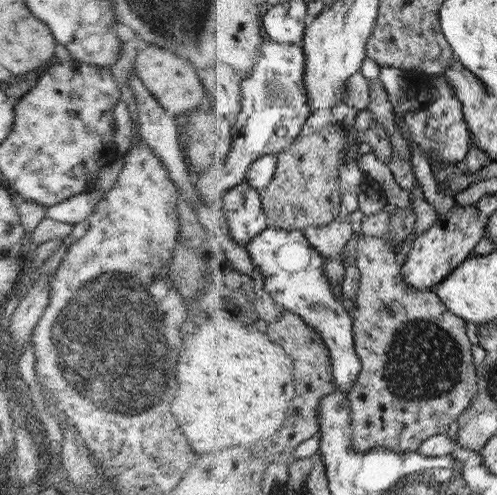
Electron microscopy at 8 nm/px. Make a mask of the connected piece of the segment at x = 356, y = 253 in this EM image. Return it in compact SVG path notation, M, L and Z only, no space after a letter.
M355 236L348 246L344 249L342 260L347 265L356 263L362 271L361 289L359 299L356 302L356 321L355 337L358 354L363 362L363 369L354 383L349 396L353 408L353 427L355 428L355 438L353 438L353 449L355 451L373 451L373 450L395 450L399 453L420 452L423 444L433 436L447 433L450 426L459 420L460 414L470 406L470 400L476 396L476 384L479 384L479 378L476 378L477 372L474 372L472 364L472 354L470 354L470 342L466 338L466 322L463 317L452 312L448 305L443 302L435 289L415 288L406 283L404 279L404 268L399 264L398 251L392 246L387 236L375 238L372 236Z

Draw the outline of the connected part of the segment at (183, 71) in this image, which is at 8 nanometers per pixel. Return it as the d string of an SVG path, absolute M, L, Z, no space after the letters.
M140 39L137 42L137 55L134 62L135 73L143 80L146 88L165 108L178 115L187 115L206 101L205 88L197 73L197 68L176 52L154 46Z

